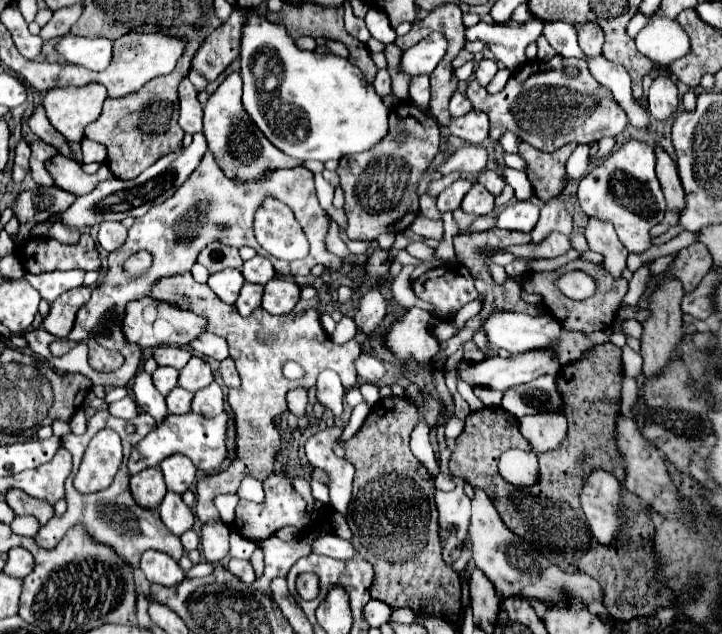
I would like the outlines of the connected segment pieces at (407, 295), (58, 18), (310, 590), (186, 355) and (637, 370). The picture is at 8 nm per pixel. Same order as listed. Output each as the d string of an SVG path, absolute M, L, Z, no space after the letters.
M406 265L402 268L400 274L390 282L390 294L392 298L402 306L402 308L412 308L412 306L418 306L418 308L424 308L430 312L430 304L418 300L414 296L412 290L412 282L410 280L410 274L415 269L412 265Z
M82 2L68 6L68 8L60 8L54 12L52 20L42 28L40 38L42 40L52 40L52 38L62 38L70 32L70 28L78 22L78 18L82 16Z
M300 574L296 586L298 586L298 594L306 600L318 596L318 578L314 578L314 574Z
M158 346L154 350L154 360L158 362L158 366L172 366L176 370L182 370L188 360L190 360L192 352L186 348L178 348L178 346Z
M624 346L622 350L622 365L624 373L636 379L642 373L643 359L641 355Z

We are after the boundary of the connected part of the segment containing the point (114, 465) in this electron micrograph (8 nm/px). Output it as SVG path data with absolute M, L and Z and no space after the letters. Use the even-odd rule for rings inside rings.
M100 430L96 436L98 438L90 440L80 470L74 478L78 492L98 492L110 486L122 462L122 446L118 434L114 430Z

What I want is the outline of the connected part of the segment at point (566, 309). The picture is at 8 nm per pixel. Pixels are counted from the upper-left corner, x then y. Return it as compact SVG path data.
M598 266L598 270L594 270L594 282L596 282L596 292L594 296L586 298L586 300L572 300L568 296L564 296L554 280L556 280L556 274L558 272L534 272L534 274L528 274L528 278L524 278L522 282L522 288L530 294L538 294L544 298L544 304L548 306L548 310L552 312L552 316L566 328L566 330L572 330L572 332L582 332L582 334L592 334L592 332L598 332L598 330L606 330L612 326L620 306L622 306L622 298L624 294L628 292L628 282L624 278L610 278L610 274L606 274L606 270L602 270Z

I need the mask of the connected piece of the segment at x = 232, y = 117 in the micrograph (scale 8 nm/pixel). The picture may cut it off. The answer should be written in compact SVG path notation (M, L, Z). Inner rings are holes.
M232 72L218 90L208 98L204 106L204 136L208 142L208 150L214 154L222 172L232 180L258 180L268 172L278 168L294 168L302 162L282 154L268 138L258 130L252 118L246 114L242 106L242 76L240 72Z

